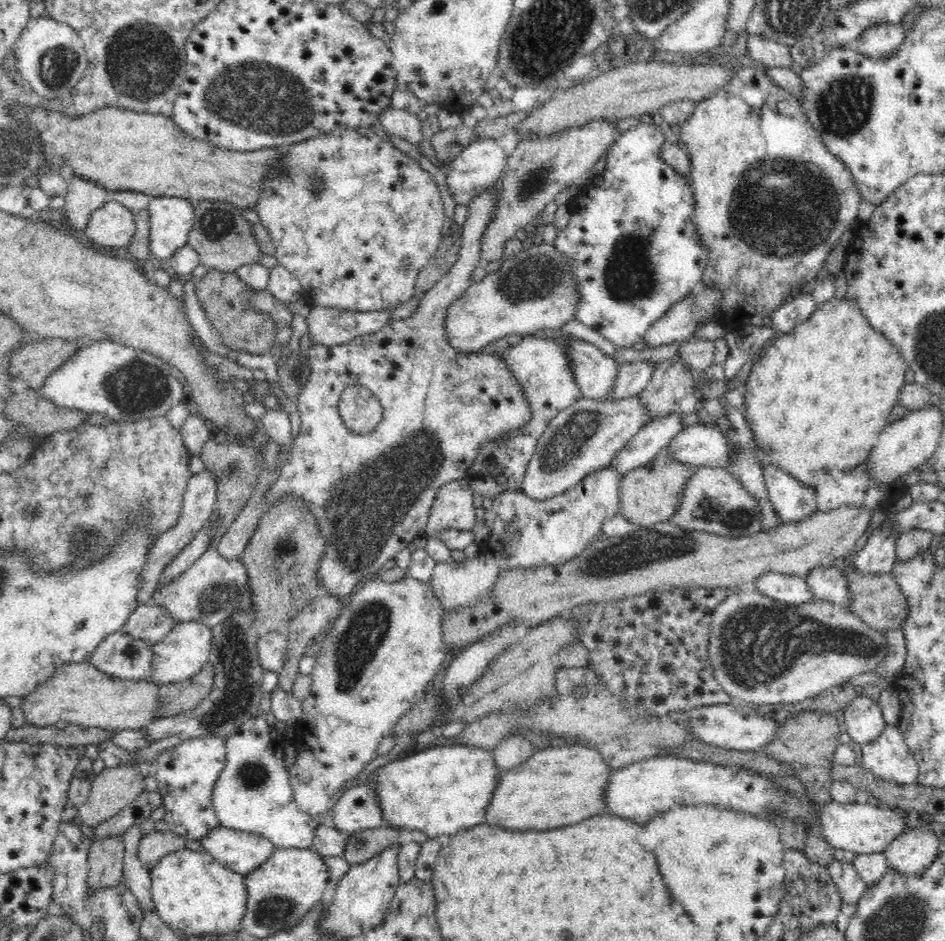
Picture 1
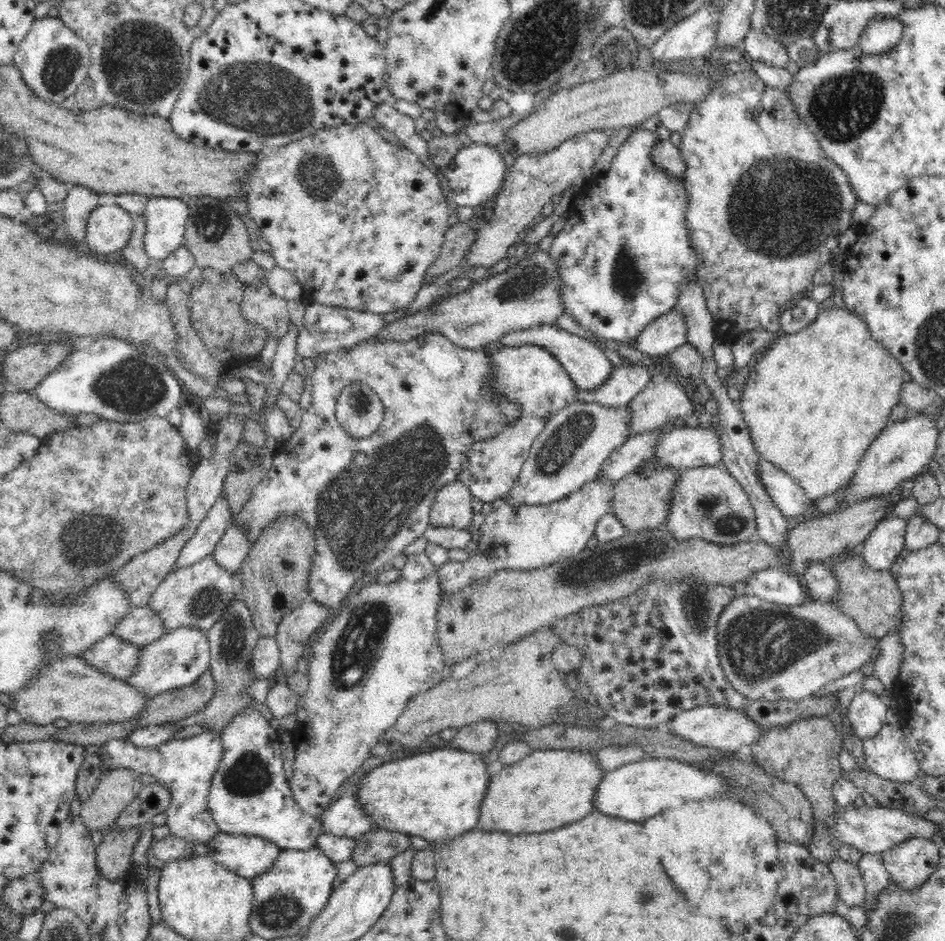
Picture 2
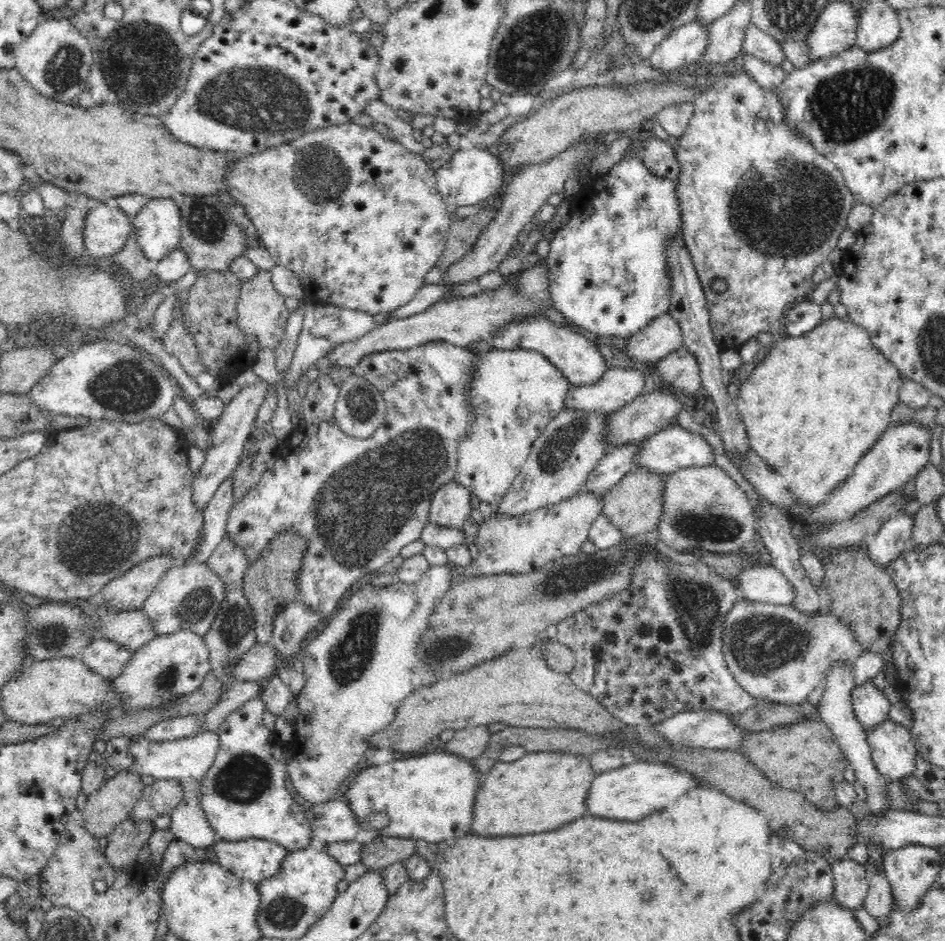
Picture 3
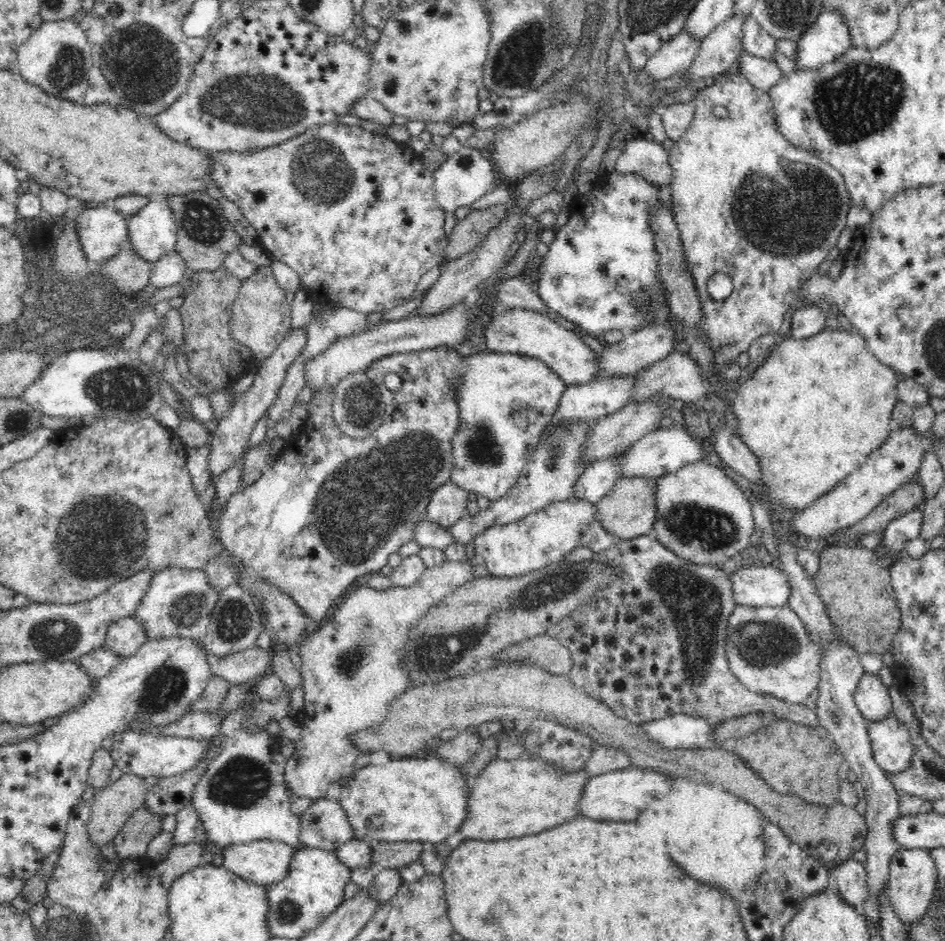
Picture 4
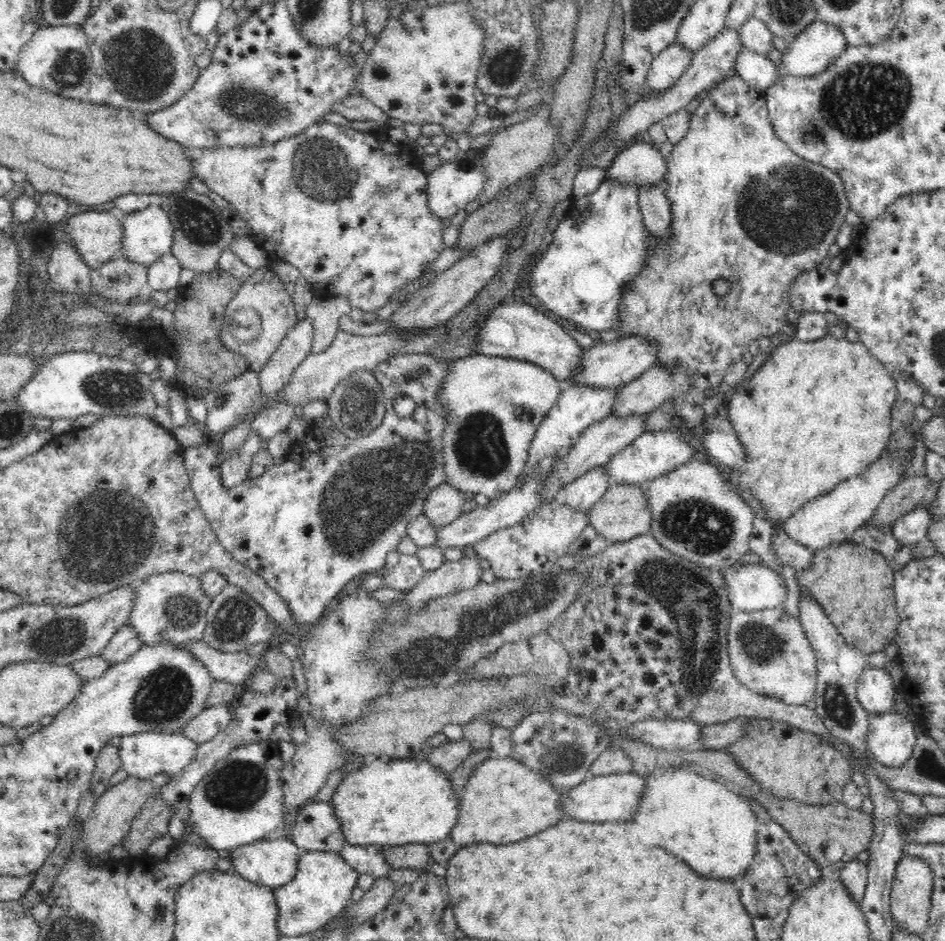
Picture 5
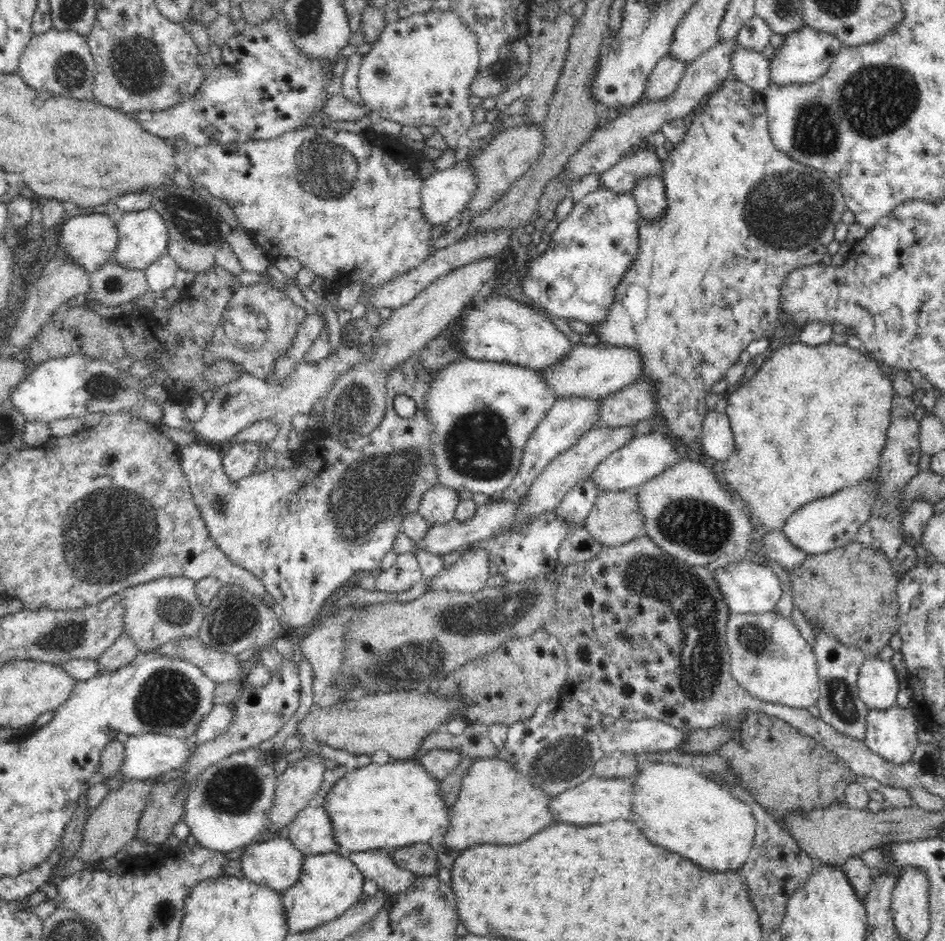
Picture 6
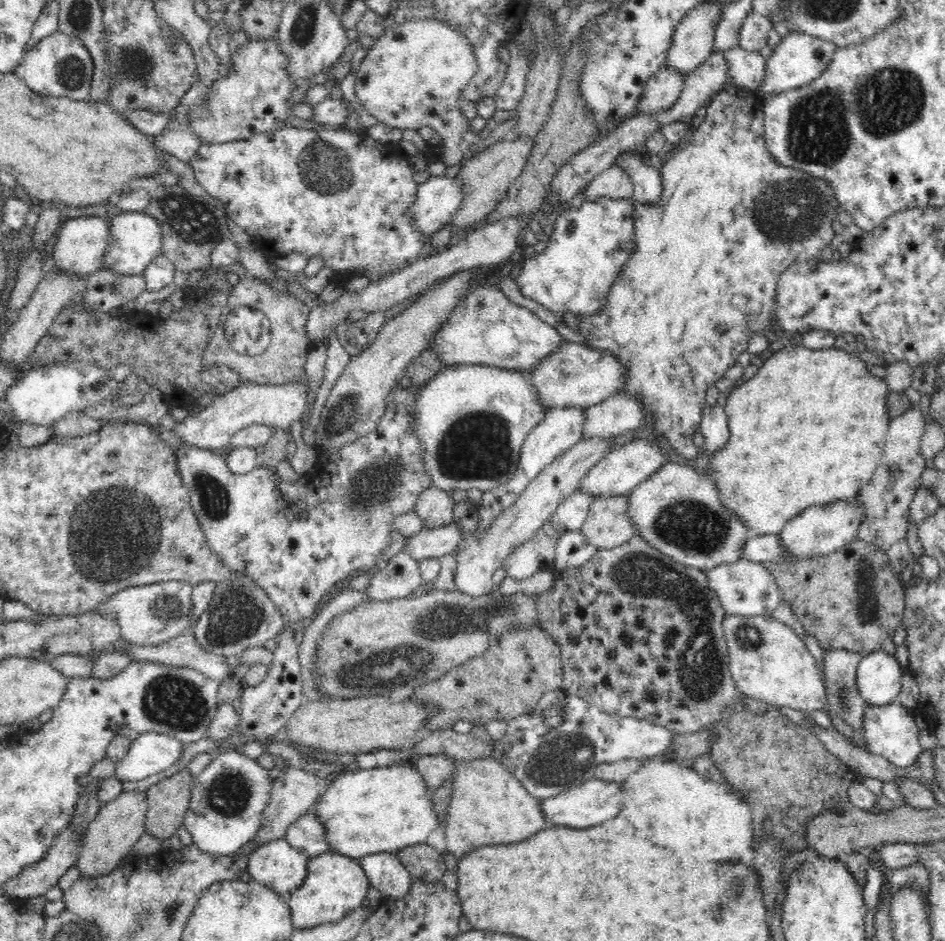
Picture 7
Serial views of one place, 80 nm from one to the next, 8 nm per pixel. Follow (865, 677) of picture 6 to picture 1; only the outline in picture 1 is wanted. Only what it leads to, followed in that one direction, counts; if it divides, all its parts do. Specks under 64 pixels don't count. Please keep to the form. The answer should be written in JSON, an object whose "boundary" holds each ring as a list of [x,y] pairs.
{"boundary":[[[858,696],[844,709],[846,732],[860,746],[878,738],[887,726],[878,701]]]}

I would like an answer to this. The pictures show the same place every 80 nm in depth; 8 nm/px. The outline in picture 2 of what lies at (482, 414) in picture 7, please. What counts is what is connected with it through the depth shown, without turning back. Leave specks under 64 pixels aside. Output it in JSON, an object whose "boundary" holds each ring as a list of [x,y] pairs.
{"boundary":[[[538,345],[499,347],[490,353],[490,361],[490,393],[518,403],[522,414],[518,420],[506,424],[504,432],[498,436],[472,444],[472,448],[466,452],[466,460],[462,462],[459,481],[468,486],[473,498],[493,503],[498,498],[506,499],[514,489],[534,440],[553,416],[576,401],[578,388],[562,363],[548,349]]]}

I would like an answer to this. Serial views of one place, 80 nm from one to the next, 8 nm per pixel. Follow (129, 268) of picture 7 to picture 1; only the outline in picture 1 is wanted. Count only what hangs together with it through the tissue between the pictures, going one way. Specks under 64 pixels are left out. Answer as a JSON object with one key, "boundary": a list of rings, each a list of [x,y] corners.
{"boundary":[[[153,197],[150,211],[150,252],[152,262],[169,260],[188,242],[194,226],[194,205],[180,197]]]}

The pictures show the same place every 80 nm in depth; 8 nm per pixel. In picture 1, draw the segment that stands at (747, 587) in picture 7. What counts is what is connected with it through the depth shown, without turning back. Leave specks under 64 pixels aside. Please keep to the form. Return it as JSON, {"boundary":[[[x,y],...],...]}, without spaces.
{"boundary":[[[770,571],[762,574],[754,584],[764,596],[782,604],[803,605],[813,600],[807,579],[797,576]]]}

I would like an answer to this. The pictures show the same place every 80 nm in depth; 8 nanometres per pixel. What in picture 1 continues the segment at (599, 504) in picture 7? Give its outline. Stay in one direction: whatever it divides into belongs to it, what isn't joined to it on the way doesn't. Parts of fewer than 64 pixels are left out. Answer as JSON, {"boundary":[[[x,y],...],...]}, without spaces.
{"boundary":[[[666,450],[648,464],[635,468],[623,476],[620,488],[619,513],[631,524],[649,527],[660,522],[668,522],[677,512],[679,502],[682,501],[687,483],[692,478],[695,468],[692,465],[679,463],[672,459]]]}

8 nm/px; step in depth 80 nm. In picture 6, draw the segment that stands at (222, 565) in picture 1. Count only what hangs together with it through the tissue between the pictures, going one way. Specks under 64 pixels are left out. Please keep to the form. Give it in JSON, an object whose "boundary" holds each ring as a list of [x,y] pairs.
{"boundary":[[[167,576],[151,580],[122,592],[124,595],[124,635],[134,640],[140,651],[160,648],[163,644],[188,636],[198,637],[205,618],[202,603],[196,595],[196,581],[181,577]]]}

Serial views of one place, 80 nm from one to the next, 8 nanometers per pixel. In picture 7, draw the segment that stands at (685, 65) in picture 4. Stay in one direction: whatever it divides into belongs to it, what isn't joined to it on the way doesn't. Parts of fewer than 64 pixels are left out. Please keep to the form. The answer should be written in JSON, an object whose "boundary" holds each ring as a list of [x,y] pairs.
{"boundary":[[[663,65],[658,74],[646,82],[635,113],[653,113],[672,106],[682,92],[683,78],[671,66]]]}

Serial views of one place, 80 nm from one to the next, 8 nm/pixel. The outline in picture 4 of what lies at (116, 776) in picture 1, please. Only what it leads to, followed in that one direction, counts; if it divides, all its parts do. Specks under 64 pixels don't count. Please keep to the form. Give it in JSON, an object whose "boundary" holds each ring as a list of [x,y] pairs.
{"boundary":[[[124,773],[116,781],[108,781],[104,788],[97,789],[93,798],[89,800],[91,808],[90,818],[86,825],[88,837],[96,846],[101,847],[113,840],[122,828],[130,815],[133,815],[145,801],[147,793],[147,785],[144,783],[143,777],[139,777],[130,773]]]}

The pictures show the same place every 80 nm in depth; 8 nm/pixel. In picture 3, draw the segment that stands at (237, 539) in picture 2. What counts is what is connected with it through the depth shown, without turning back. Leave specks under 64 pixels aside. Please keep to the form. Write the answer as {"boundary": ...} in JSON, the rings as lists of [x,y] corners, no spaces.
{"boundary":[[[226,535],[214,553],[208,558],[208,566],[218,573],[226,586],[231,582],[242,580],[244,571],[249,565],[243,549]]]}

